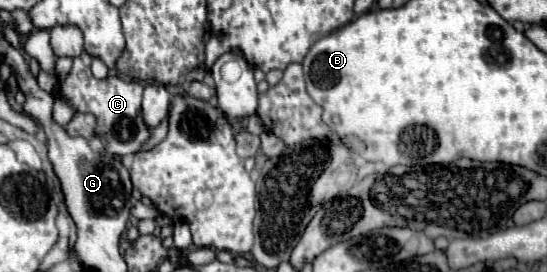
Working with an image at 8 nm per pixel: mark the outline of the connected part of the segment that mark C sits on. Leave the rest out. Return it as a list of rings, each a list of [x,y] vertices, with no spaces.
[[[81,53],[73,59],[73,69],[61,81],[57,81],[55,95],[65,99],[75,111],[91,113],[97,119],[95,137],[103,143],[103,151],[107,155],[129,155],[137,153],[139,147],[147,141],[149,129],[141,117],[141,95],[143,85],[133,79],[125,79],[121,75],[109,75],[105,79],[95,79],[91,73],[91,55]]]

